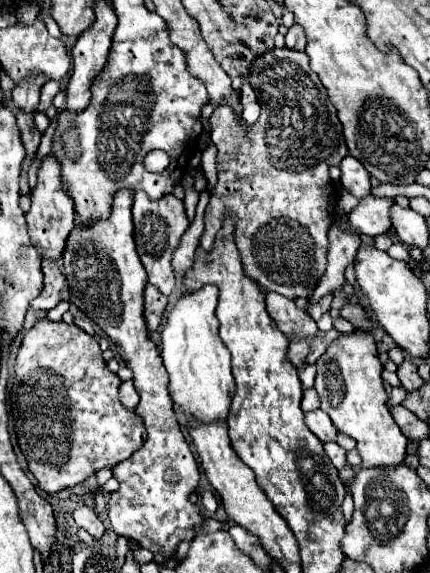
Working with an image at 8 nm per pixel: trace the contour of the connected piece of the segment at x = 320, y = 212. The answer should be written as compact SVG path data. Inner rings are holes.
M273 48L273 50L267 50L265 54L257 56L253 66L251 66L251 72L249 72L249 80L251 80L251 88L257 92L257 98L259 98L259 106L261 106L261 116L259 120L249 126L247 130L241 128L241 124L237 122L235 114L231 110L215 110L209 118L211 122L211 140L217 148L217 184L215 188L211 190L211 198L209 198L209 204L205 208L205 232L201 236L201 246L211 250L213 248L213 240L215 240L215 230L221 228L223 224L223 216L231 216L233 222L235 222L235 242L237 242L237 248L243 256L243 262L245 262L245 272L249 278L253 278L255 282L259 282L267 292L277 292L281 296L287 296L291 300L295 298L309 298L319 282L319 278L323 276L325 272L325 264L327 264L327 258L325 258L325 252L327 252L327 230L329 230L329 224L333 220L333 206L335 206L335 190L333 190L333 184L331 184L331 178L329 178L329 166L339 166L341 160L345 158L347 154L347 148L345 148L345 140L343 140L343 128L341 128L341 122L337 118L337 112L335 112L335 106L329 102L327 98L327 92L319 80L319 76L309 68L309 56L305 52L295 52L295 50L289 50L289 48Z

